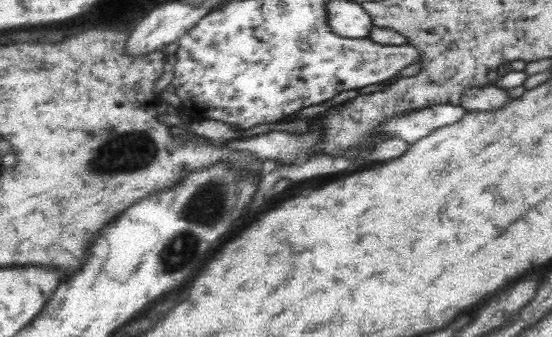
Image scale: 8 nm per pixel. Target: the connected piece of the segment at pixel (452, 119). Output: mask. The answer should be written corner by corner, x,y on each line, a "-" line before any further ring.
437,104
433,108
415,110
403,116
391,118
385,126
383,132
389,133
391,138
401,137
407,144
415,144
417,140
429,136
437,128
453,126
461,122
468,114
468,110
462,106
453,106
451,104

